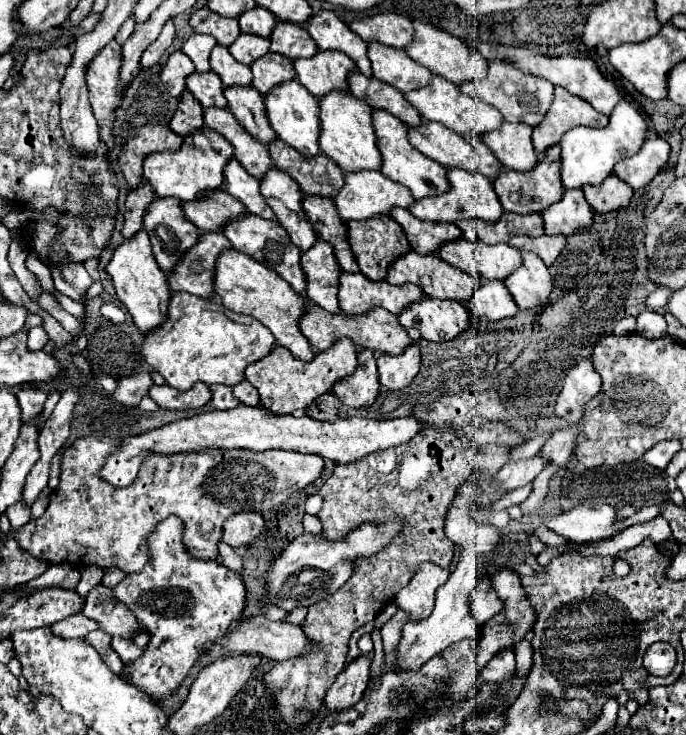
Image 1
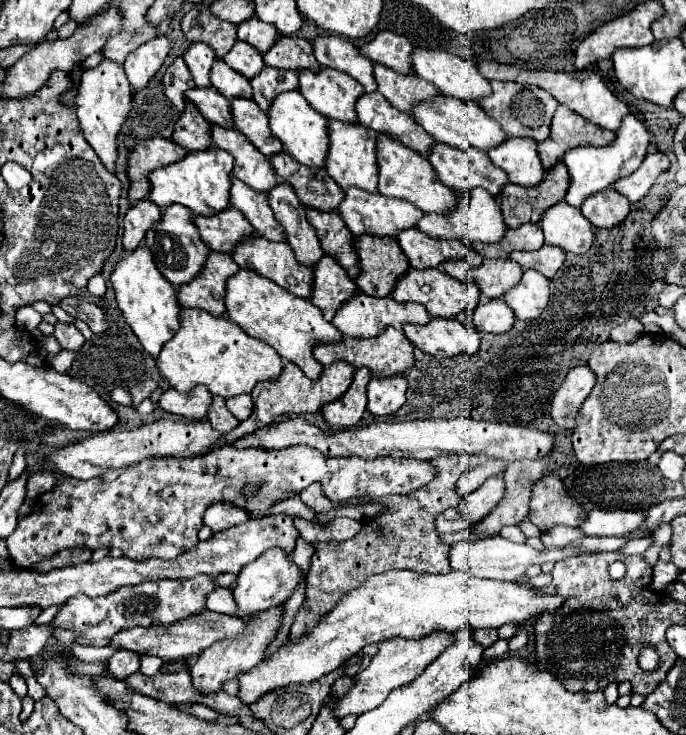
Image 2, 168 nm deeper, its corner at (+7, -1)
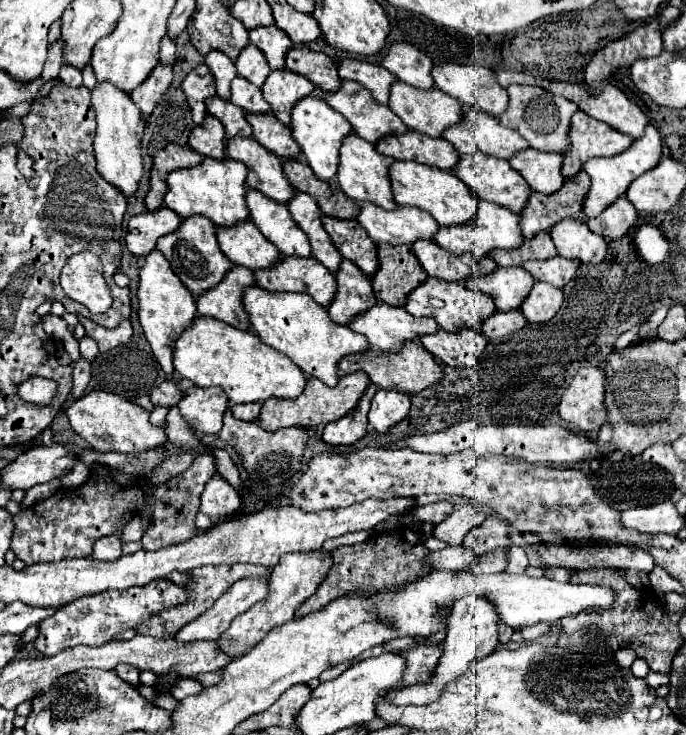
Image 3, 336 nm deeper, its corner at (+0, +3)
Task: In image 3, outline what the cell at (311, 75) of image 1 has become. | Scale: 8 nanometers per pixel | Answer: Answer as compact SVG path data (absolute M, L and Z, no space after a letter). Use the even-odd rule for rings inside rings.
M341 80L341 86L339 86L337 92L323 92L323 90L317 90L317 88L315 88L313 94L319 96L321 100L325 100L327 104L331 104L339 114L343 114L343 116L351 122L353 130L355 130L361 138L369 140L371 144L375 144L379 138L383 138L383 136L387 136L387 134L393 134L393 132L403 134L403 132L407 130L407 126L405 126L401 120L397 120L397 116L391 112L391 108L389 108L387 104L379 104L379 102L371 96L371 92L369 92L367 88L363 88L363 84L359 84L359 82Z

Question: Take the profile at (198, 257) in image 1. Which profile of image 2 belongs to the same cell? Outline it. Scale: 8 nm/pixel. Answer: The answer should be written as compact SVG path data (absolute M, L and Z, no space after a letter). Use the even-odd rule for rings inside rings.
M212 252L202 268L202 274L190 284L178 288L178 302L184 308L200 308L212 316L222 316L226 312L226 280L238 272L238 264L230 254Z

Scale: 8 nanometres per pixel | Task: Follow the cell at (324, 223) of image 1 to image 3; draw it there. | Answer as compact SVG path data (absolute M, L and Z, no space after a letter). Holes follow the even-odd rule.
M321 216L321 222L341 256L359 266L367 276L373 276L377 270L377 246L373 240L369 240L367 232L357 224L357 220Z

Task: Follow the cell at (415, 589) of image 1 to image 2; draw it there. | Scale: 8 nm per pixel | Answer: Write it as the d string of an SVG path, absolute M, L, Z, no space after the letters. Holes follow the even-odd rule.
M390 570L386 574L370 576L360 588L354 592L348 592L342 596L342 600L314 626L312 632L302 636L298 644L284 642L276 652L272 652L268 658L264 658L260 664L256 664L250 672L242 672L238 676L238 698L242 698L242 704L250 706L258 702L260 696L288 686L288 684L310 684L342 664L346 664L352 656L360 654L366 644L372 642L384 642L390 638L406 638L406 640L420 640L424 636L430 636L432 632L456 632L464 624L470 624L472 628L500 628L504 624L524 624L530 618L538 618L542 614L556 612L562 604L562 596L558 594L544 594L542 590L510 580L482 580L468 576L466 572L448 572L448 574L420 574L412 570Z

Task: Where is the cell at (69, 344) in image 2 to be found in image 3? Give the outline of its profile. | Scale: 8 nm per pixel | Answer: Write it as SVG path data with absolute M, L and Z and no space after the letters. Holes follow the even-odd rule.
M79 356L79 360L73 364L73 392L71 396L77 398L85 392L87 384L91 380L91 362L85 360L83 356Z

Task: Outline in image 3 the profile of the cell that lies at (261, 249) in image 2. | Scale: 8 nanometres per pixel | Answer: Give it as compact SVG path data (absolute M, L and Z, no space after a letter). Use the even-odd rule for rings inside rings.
M281 256L281 260L277 264L273 264L271 268L259 268L253 270L255 276L255 284L271 290L271 292L307 292L315 302L319 302L321 306L329 306L333 296L335 296L335 276L321 266L313 256L309 258L301 258L301 256Z

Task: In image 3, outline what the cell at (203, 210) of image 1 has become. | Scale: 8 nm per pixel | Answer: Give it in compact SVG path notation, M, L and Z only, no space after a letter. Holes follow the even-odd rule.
M243 220L235 226L219 226L217 240L223 254L245 268L269 268L279 260L279 250L269 242L251 220Z

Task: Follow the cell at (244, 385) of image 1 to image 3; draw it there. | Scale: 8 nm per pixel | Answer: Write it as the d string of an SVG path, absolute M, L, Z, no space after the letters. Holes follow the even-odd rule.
M261 402L257 404L231 404L233 416L239 420L247 420L247 422L255 422L261 410Z

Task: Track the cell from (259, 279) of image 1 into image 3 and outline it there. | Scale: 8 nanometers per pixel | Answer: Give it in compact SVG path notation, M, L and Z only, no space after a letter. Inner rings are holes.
M249 286L243 292L243 306L261 342L275 348L277 352L283 352L307 376L315 376L327 386L337 384L339 358L353 352L365 352L369 348L369 342L365 336L353 332L349 326L335 324L329 318L327 308L311 300L309 294L269 292L259 286Z

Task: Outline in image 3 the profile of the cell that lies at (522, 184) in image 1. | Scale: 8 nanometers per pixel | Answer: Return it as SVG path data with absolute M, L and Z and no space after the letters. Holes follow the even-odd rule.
M581 170L573 178L567 178L563 188L555 194L531 192L527 206L521 212L521 232L525 238L535 236L541 230L553 228L565 218L581 218L581 200L589 190L589 176Z

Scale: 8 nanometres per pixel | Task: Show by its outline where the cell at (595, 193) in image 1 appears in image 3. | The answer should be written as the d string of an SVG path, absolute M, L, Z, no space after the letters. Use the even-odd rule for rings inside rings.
M625 196L617 198L613 204L609 204L597 218L589 218L587 224L593 232L615 240L627 234L627 230L637 222L637 210Z

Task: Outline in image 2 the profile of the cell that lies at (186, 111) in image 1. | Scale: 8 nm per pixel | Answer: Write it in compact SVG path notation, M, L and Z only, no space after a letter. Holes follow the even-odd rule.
M186 102L186 110L182 114L182 120L178 120L174 138L176 144L186 148L188 152L192 150L208 150L212 144L210 138L210 124L208 120L194 108L194 104Z

